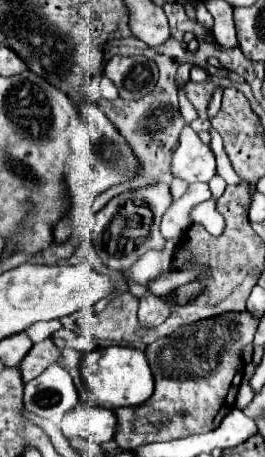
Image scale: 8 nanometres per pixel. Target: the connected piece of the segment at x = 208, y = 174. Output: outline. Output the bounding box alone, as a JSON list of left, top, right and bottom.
[171,128,215,182]

